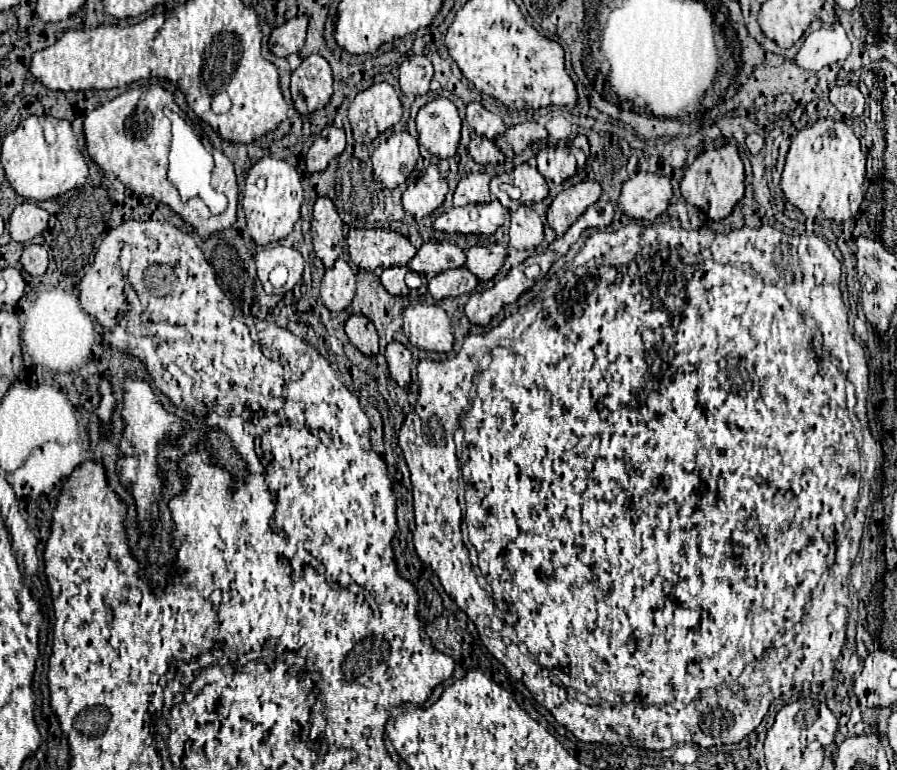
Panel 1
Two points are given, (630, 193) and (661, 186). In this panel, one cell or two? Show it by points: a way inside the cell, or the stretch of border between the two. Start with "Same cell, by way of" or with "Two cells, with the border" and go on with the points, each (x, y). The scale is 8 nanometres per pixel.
Same cell, by way of (645, 188)

